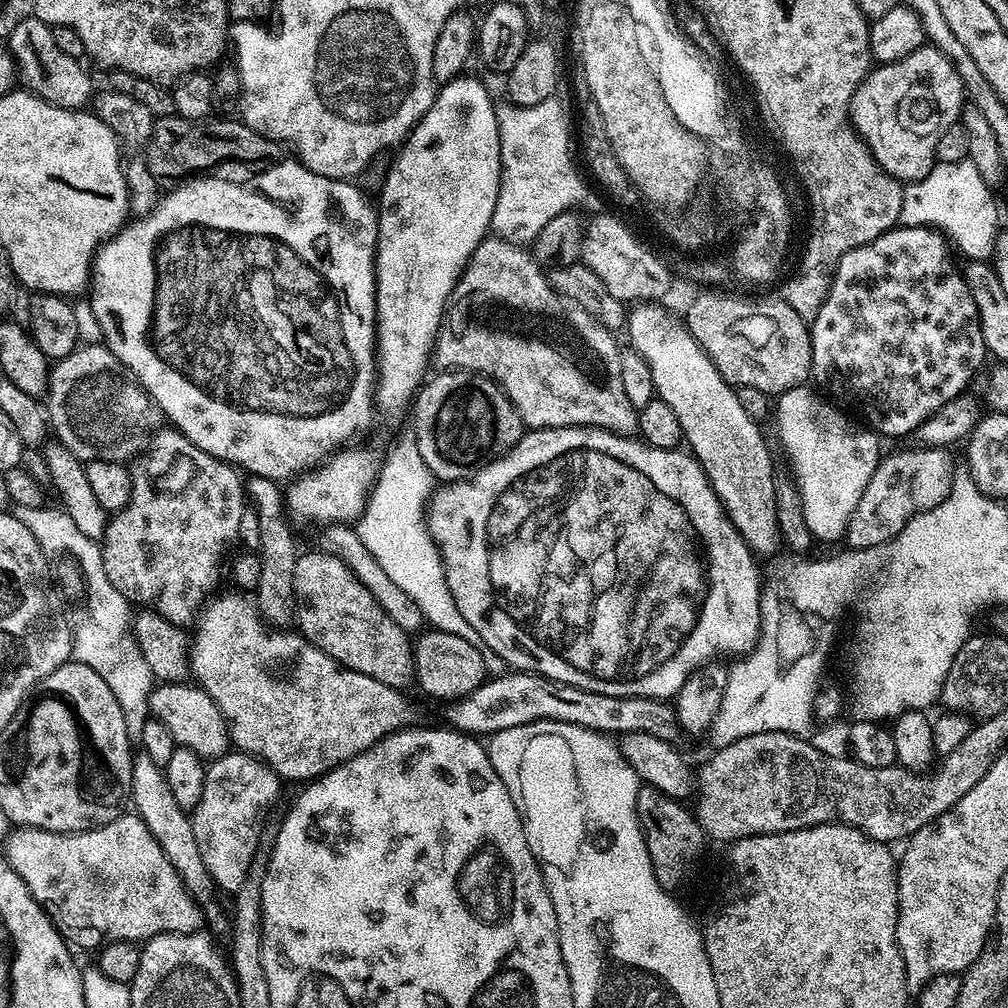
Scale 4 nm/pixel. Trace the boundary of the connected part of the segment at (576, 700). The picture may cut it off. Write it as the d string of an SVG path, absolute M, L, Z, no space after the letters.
M512 670L509 673L497 680L485 679L468 696L447 701L443 705L443 723L476 738L487 738L493 732L510 730L535 720L561 720L605 734L645 732L663 740L672 740L678 732L676 713L663 701L647 700L644 696L594 694L530 672Z

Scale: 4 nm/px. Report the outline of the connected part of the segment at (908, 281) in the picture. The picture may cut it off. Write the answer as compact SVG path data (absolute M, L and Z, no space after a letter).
M897 226L891 232L883 232L877 240L871 240L868 244L861 244L859 248L851 248L836 268L836 274L832 278L832 285L828 288L828 294L824 297L822 306L813 315L810 321L812 333L812 374L811 379L817 380L823 391L833 401L845 400L856 412L865 416L867 423L881 437L908 436L915 433L916 428L928 420L929 416L938 412L946 402L957 399L968 388L968 383L976 376L976 371L984 364L986 349L984 346L984 335L980 325L978 306L972 297L972 291L963 278L961 269L952 265L948 257L950 244L941 233L930 228L905 228Z

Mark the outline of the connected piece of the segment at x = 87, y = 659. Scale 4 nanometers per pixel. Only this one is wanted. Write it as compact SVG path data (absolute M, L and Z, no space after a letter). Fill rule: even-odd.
M12 504L11 515L26 526L44 556L55 560L70 556L77 564L84 582L82 606L72 612L72 655L77 664L89 666L110 687L114 698L122 710L126 722L127 736L138 740L148 719L149 694L154 687L155 676L142 657L137 642L131 636L132 608L130 602L106 577L103 547L95 540L86 537L82 530L71 521L63 509L53 506L30 507Z

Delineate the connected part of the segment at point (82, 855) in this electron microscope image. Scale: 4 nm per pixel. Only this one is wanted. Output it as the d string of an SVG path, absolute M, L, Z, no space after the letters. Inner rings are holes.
M121 814L109 824L88 832L47 832L20 826L9 831L3 844L8 865L26 882L30 894L52 917L61 936L73 949L96 950L113 940L147 942L151 936L163 932L198 932L205 923L199 905L185 890L182 878L167 860L162 846L136 814Z

